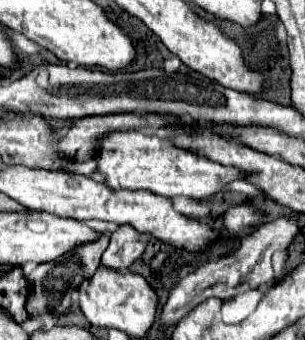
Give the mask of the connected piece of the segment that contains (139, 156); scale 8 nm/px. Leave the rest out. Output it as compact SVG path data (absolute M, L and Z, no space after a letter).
M140 131L110 133L104 137L102 151L96 155L96 163L96 171L108 175L106 185L110 189L144 189L162 197L186 195L194 199L210 199L216 193L222 193L228 183L248 177L248 173L236 167L222 167L220 163L182 149L172 141L164 141L156 135L146 135Z

